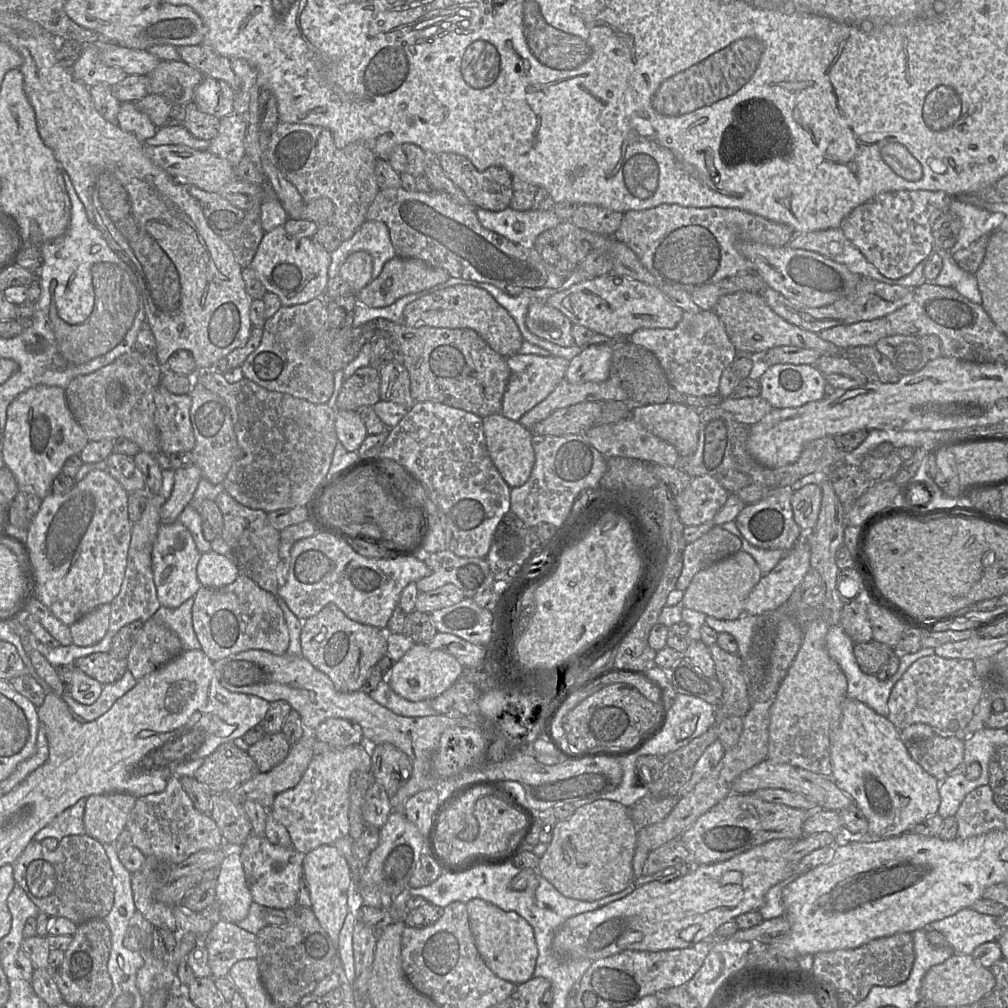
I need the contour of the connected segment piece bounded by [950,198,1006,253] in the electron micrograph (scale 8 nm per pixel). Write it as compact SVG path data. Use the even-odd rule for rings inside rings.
M953 198L950 211L961 220L961 229L958 239L951 249L951 253L967 248L972 242L983 235L991 234L998 230L1005 215L1000 212L988 210L964 203L958 198Z

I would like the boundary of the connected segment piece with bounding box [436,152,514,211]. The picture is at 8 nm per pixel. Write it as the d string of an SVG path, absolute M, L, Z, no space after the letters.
M440 153L438 162L446 175L465 193L477 208L501 211L510 207L513 198L513 176L501 166L478 170L466 157Z

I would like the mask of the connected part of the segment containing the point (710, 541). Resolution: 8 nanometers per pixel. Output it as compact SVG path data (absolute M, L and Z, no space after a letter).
M715 525L708 533L686 545L676 588L685 591L696 573L740 550L740 539Z

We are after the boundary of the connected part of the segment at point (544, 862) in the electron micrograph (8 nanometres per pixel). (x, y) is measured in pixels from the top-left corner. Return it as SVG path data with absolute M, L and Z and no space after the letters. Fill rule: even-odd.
M597 800L576 809L567 820L558 820L553 838L539 859L537 872L561 894L583 901L596 901L626 889L633 882L632 861L637 846L637 828L630 809L611 800Z

